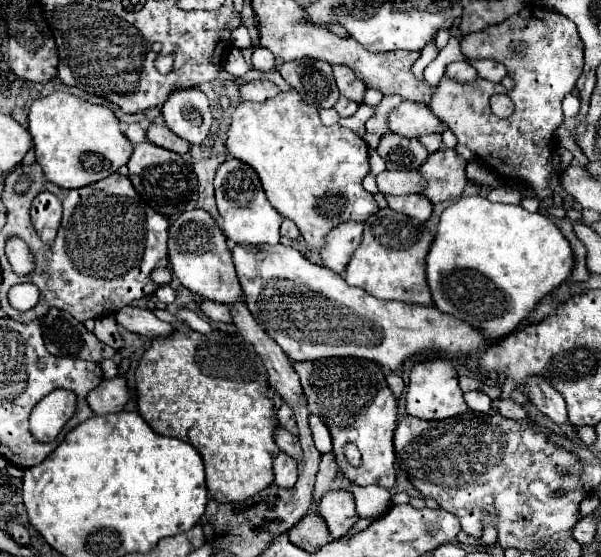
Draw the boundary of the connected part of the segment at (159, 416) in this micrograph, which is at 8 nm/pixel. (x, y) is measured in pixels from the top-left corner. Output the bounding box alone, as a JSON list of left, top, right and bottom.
[136,329,280,503]

